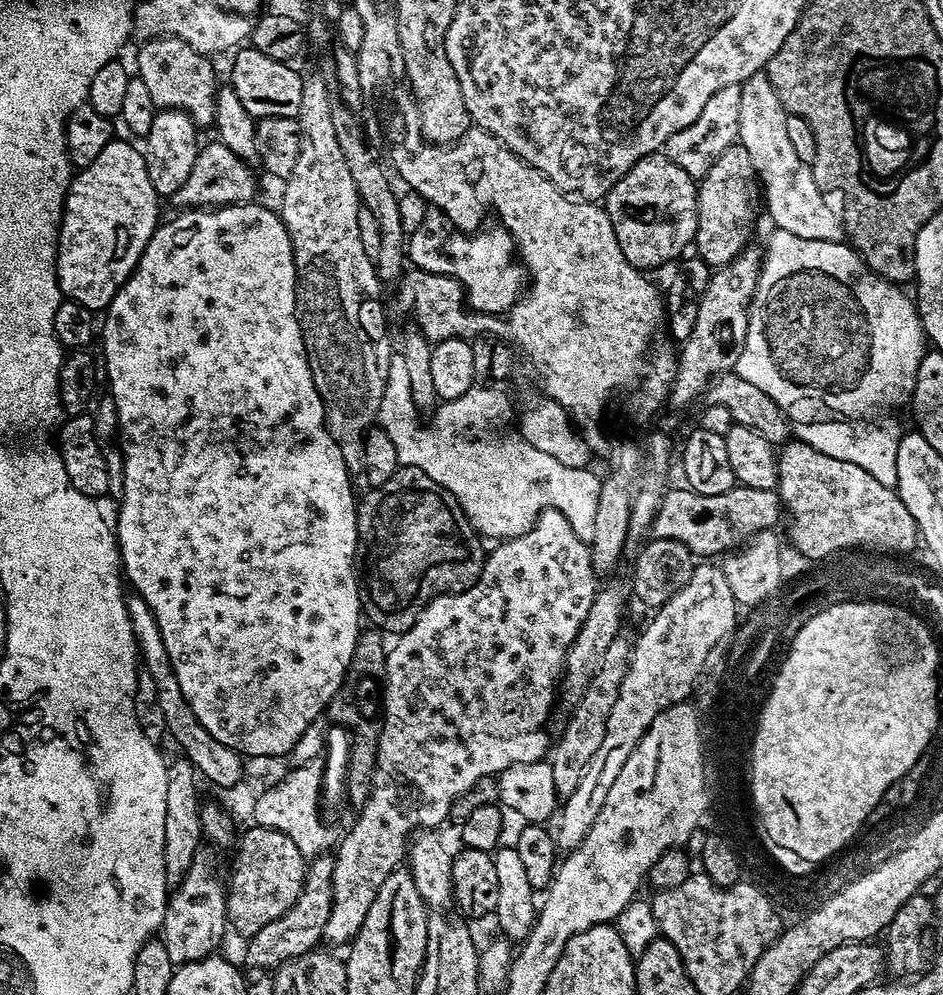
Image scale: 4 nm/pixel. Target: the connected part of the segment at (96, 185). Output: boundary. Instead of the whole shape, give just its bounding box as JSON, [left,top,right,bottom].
[56,138,161,314]

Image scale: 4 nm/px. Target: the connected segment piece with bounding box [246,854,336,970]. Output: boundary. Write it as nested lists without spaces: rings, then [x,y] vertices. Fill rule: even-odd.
[[[321,854],[311,857],[304,874],[304,888],[286,914],[266,922],[258,934],[247,937],[248,964],[252,968],[269,968],[275,970],[290,958],[301,956],[303,952],[315,949],[324,937],[326,918],[332,909],[332,875],[336,857],[332,854]]]

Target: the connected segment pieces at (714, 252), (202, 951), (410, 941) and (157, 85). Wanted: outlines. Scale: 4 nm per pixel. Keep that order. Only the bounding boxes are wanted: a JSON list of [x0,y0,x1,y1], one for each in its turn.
[[694,142,762,269],[158,854,226,966],[350,870,429,970],[136,37,218,127]]

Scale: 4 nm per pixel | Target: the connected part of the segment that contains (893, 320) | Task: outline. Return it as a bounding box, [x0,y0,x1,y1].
[734,230,926,488]

